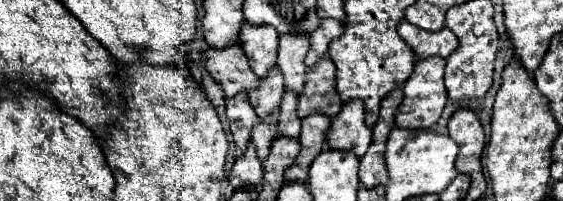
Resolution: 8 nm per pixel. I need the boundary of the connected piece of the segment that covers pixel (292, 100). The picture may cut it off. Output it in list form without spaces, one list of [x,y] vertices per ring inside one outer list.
[[[285,92],[281,102],[281,116],[279,116],[279,134],[285,138],[299,138],[301,120],[297,118],[297,96]]]

